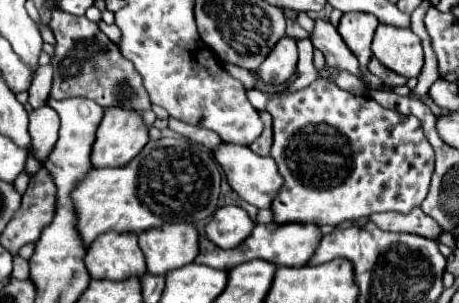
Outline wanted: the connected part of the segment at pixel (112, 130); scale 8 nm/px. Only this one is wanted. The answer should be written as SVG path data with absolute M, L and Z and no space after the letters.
M114 107L104 113L92 145L92 167L122 167L148 143L148 127L132 109Z

